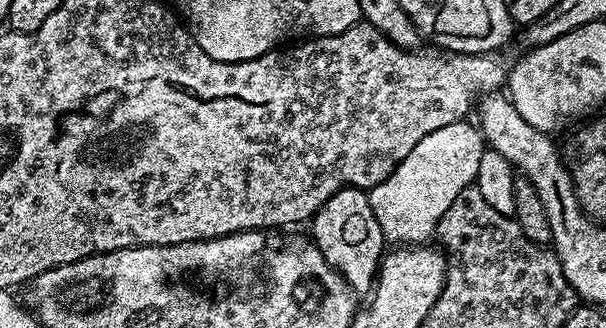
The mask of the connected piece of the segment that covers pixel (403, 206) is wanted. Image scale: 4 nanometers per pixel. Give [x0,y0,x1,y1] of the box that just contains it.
[368,120,483,246]

